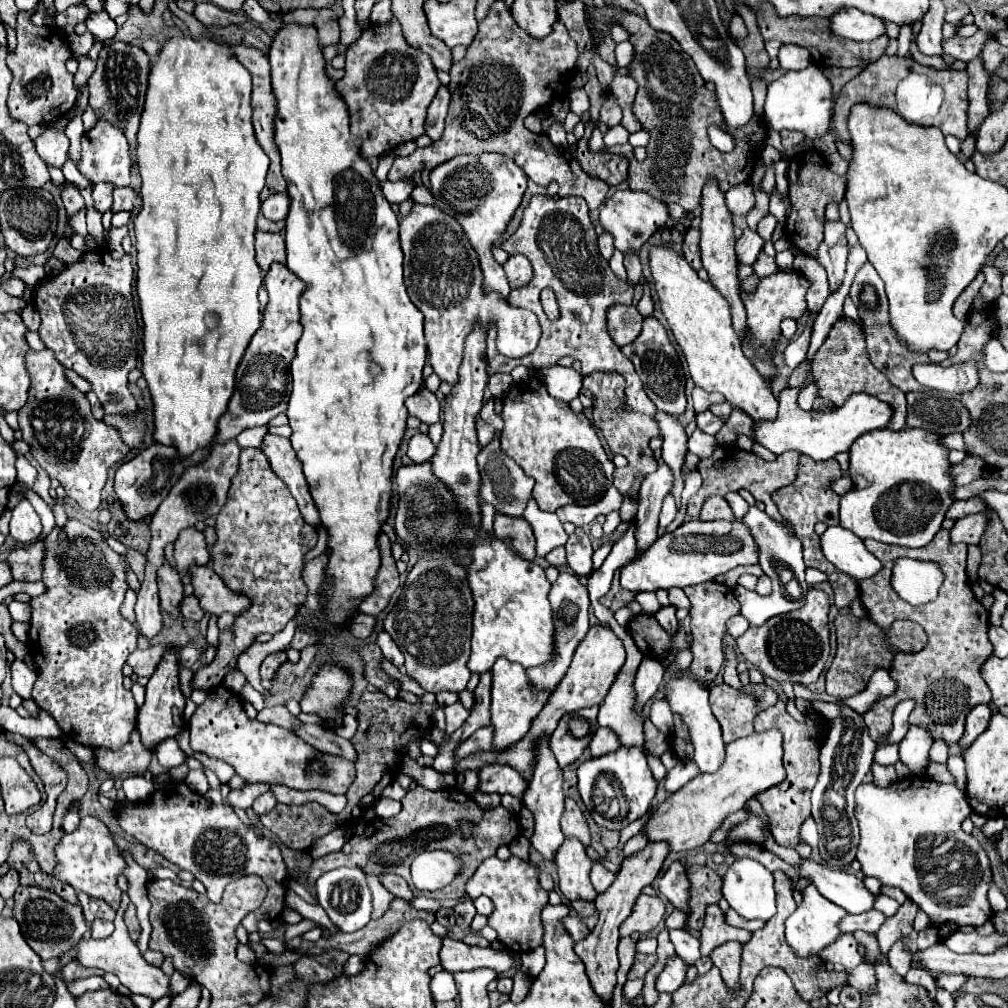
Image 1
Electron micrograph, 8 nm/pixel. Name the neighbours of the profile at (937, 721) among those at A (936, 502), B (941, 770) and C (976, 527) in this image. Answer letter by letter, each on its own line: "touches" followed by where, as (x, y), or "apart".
A: touches (903, 545)
B: apart
C: touches (955, 541)

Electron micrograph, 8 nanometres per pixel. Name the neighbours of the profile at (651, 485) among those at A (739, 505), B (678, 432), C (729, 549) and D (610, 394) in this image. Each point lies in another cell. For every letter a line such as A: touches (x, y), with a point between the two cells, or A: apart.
A: apart
B: touches (673, 474)
C: touches (649, 545)
D: touches (653, 471)

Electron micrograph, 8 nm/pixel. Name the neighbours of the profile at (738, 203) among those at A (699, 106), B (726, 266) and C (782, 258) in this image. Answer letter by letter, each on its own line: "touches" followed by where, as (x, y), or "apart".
A: touches (737, 184)
B: touches (726, 202)
C: apart

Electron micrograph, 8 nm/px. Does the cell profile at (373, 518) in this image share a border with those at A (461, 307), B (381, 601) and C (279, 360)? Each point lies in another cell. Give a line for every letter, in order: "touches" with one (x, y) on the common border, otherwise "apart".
A: touches (408, 294)
B: touches (376, 570)
C: touches (301, 333)

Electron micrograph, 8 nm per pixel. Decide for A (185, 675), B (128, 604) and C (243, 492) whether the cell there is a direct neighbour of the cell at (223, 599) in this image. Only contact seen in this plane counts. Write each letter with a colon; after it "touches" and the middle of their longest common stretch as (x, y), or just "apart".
A: apart
B: apart
C: touches (232, 589)

